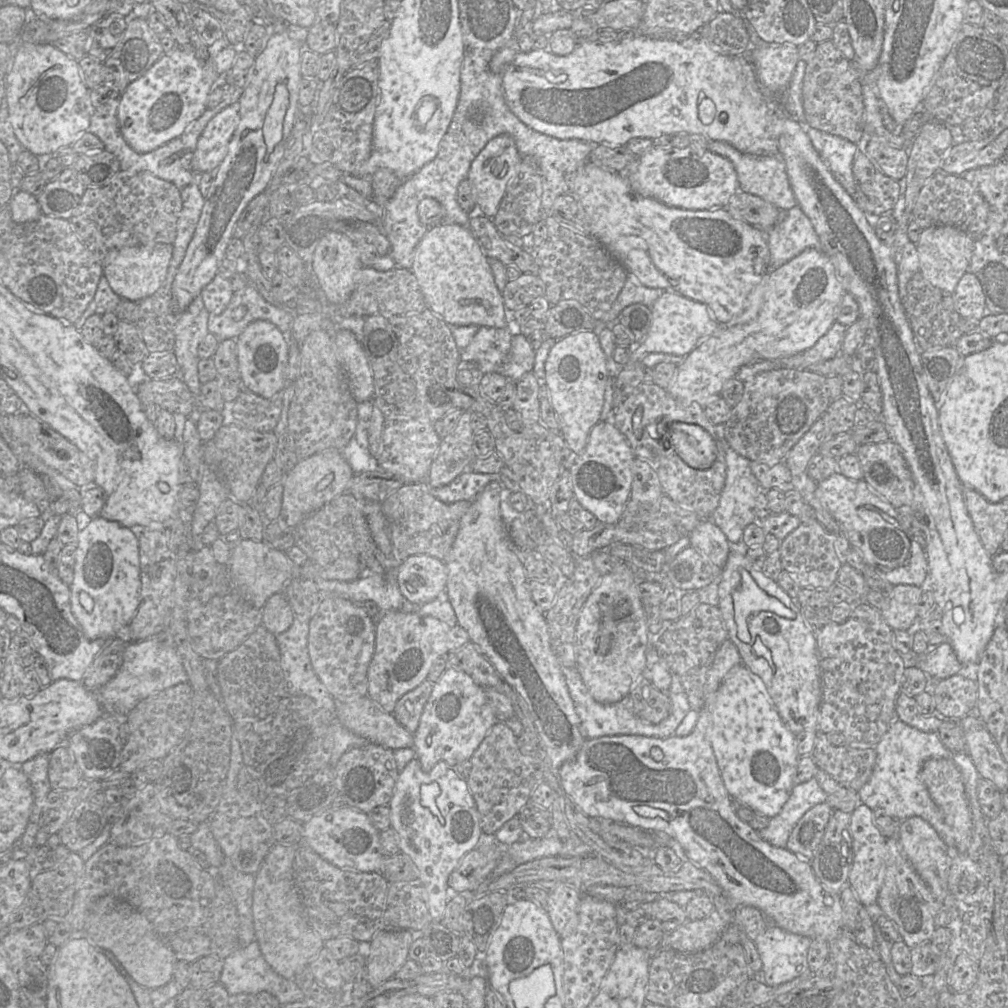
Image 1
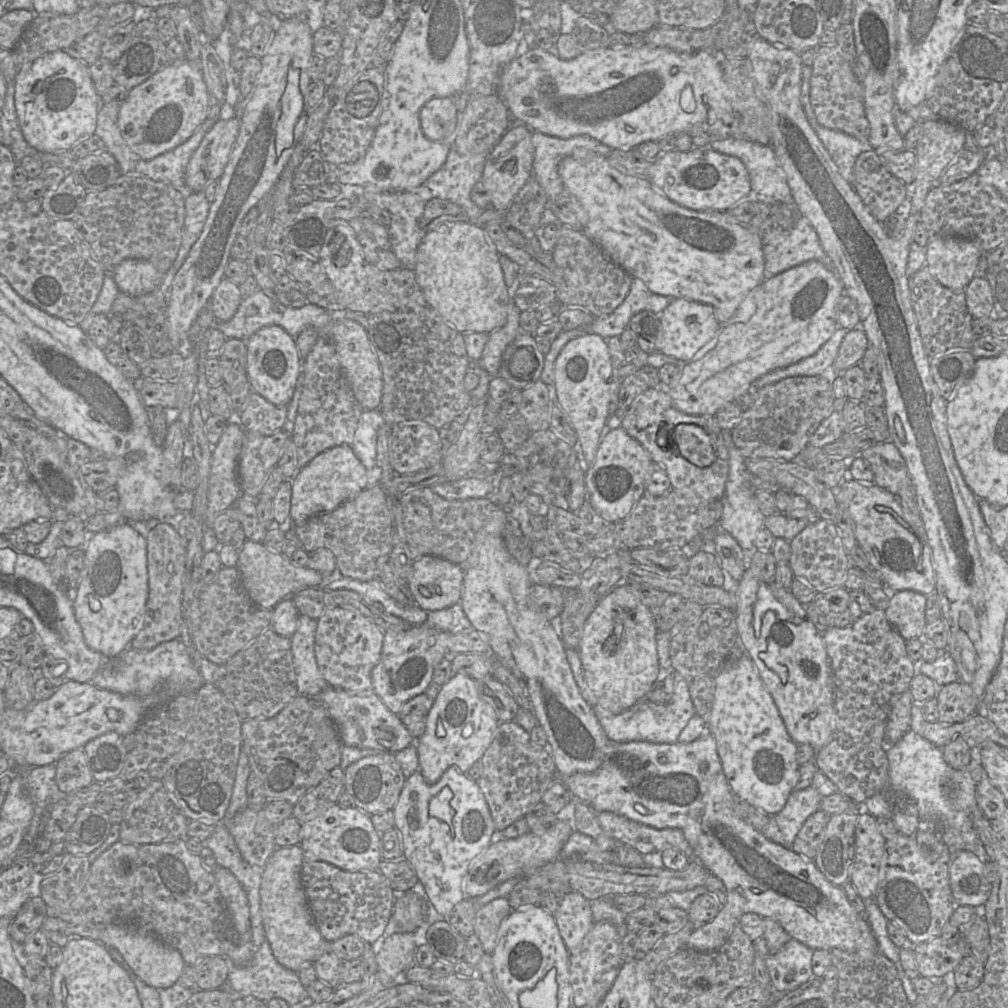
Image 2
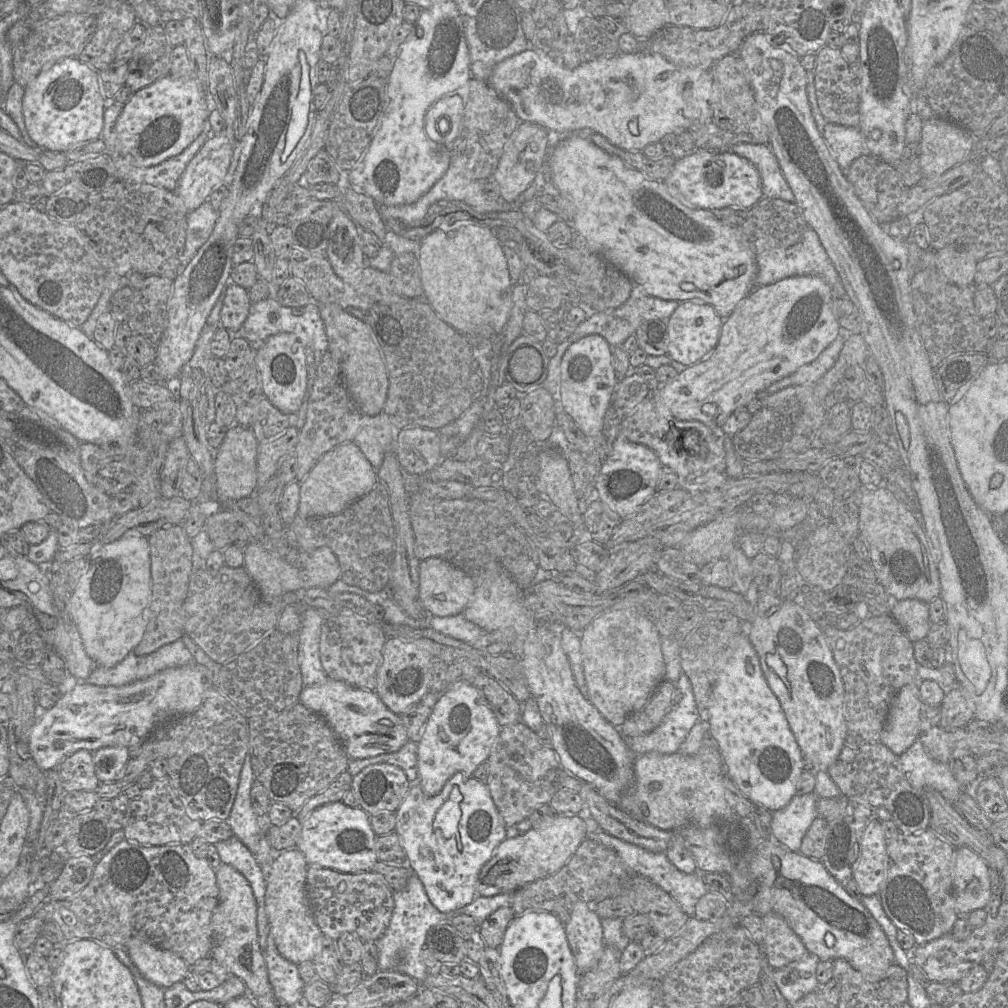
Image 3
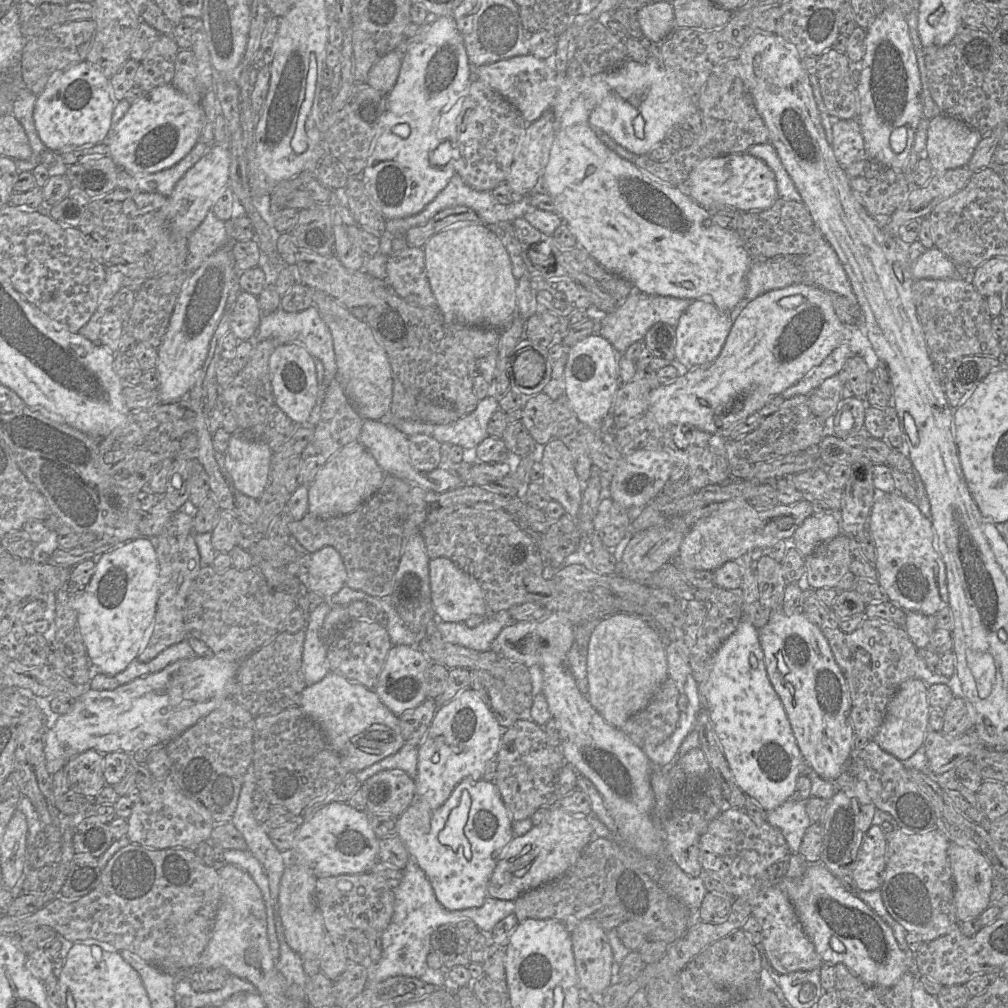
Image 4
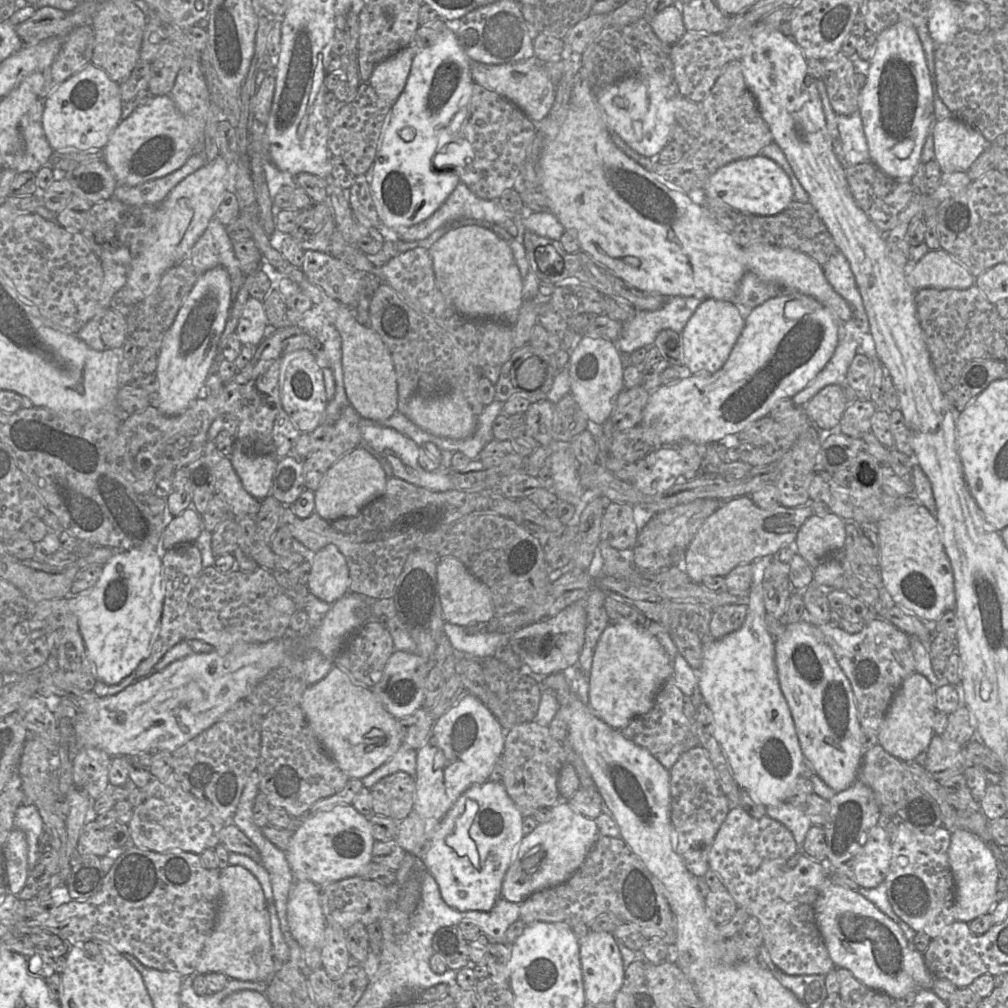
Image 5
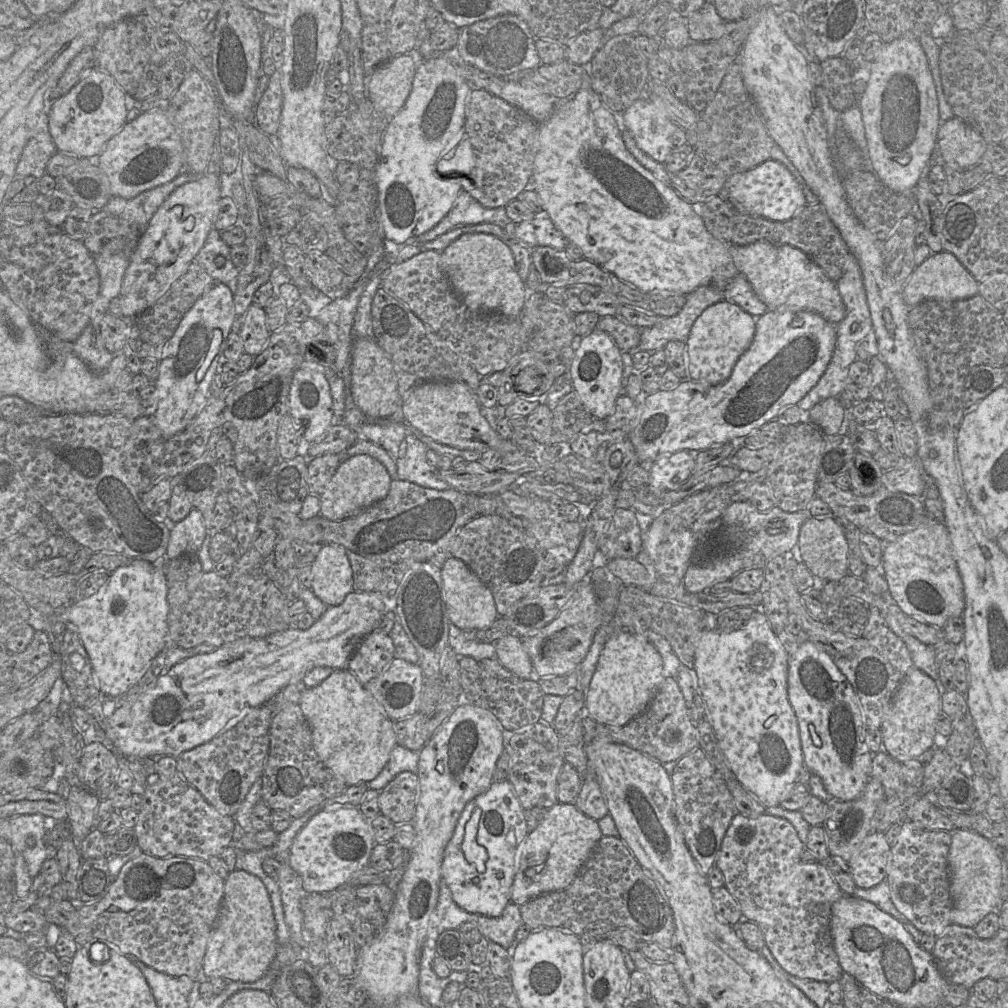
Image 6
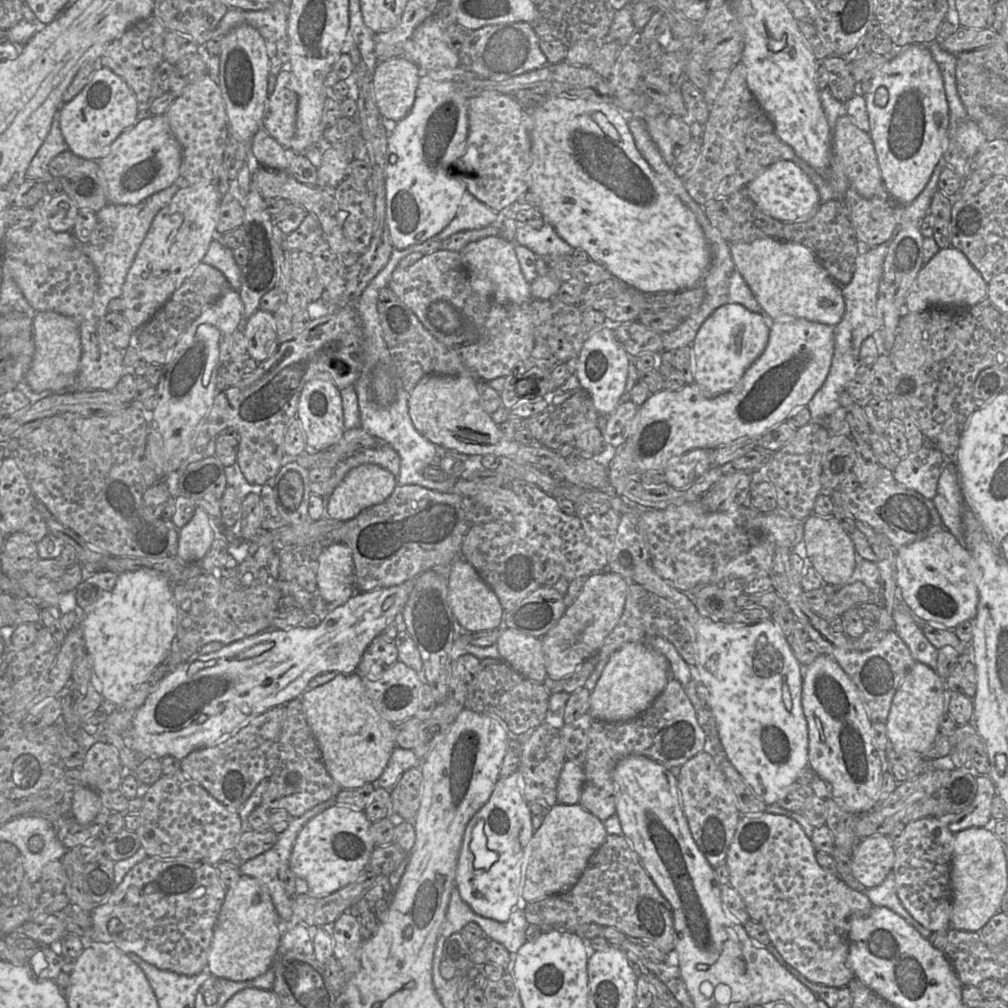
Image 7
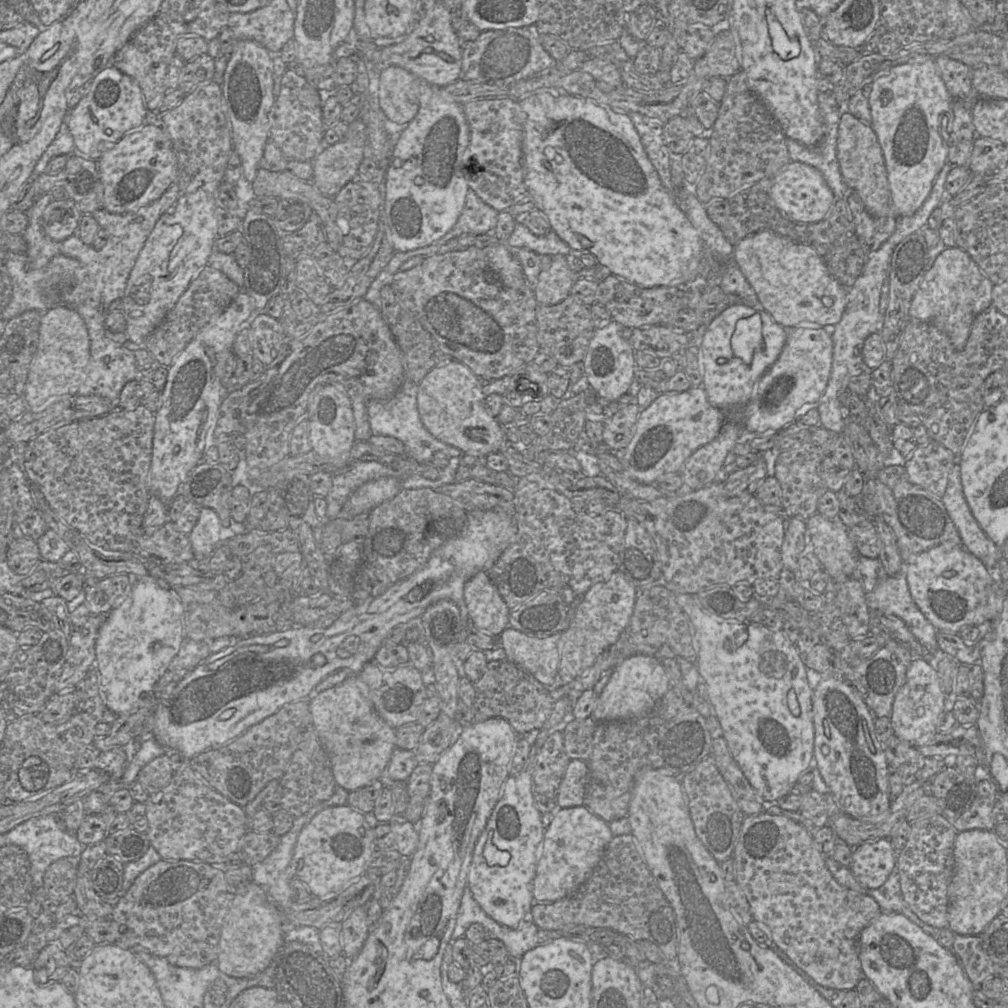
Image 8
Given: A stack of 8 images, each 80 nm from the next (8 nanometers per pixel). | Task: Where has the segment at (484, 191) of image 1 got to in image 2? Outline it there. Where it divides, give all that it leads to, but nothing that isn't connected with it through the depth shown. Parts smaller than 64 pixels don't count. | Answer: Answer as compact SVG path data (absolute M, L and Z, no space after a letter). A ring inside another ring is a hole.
M511 125L486 158L481 182L490 198L490 206L504 212L513 198L533 175L534 146L532 132L526 125Z

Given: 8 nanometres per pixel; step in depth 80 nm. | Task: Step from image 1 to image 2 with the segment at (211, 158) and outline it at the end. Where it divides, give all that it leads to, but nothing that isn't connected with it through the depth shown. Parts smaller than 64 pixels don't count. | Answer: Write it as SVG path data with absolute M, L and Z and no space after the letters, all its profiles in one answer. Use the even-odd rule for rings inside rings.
M224 102L220 119L213 123L187 164L184 181L189 191L203 191L210 182L219 180L238 134L239 118Z

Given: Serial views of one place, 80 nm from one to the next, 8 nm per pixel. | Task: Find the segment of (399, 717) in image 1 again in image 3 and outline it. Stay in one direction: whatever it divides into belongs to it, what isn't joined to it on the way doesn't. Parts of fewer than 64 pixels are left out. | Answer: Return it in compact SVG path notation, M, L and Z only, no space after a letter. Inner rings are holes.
M429 691L418 702L400 714L409 741L418 743L424 732L429 716L442 693Z

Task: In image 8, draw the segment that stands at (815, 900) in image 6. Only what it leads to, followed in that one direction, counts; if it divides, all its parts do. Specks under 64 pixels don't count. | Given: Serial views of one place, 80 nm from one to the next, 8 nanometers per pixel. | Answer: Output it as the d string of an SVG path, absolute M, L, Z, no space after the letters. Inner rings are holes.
M765 810L745 816L732 859L735 882L749 902L755 921L769 933L773 943L818 984L838 990L855 990L864 978L859 955L861 932L881 913L880 906L868 894L841 886L825 865L825 857L813 837L798 822Z

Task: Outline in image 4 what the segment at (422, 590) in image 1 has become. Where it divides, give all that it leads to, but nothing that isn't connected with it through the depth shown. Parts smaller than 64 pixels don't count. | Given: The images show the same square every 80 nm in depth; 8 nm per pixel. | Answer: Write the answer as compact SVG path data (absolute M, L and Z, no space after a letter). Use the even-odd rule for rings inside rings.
M445 557L430 559L431 603L438 621L464 622L473 615L489 616L484 592L475 578Z

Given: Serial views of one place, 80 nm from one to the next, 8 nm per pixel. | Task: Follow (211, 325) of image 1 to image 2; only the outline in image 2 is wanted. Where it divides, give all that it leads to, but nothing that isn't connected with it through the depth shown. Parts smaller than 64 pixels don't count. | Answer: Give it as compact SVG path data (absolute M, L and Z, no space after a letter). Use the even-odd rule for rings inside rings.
M260 289L253 295L244 297L235 315L228 321L215 321L214 327L219 329L227 339L236 338L247 341L259 329L276 325L285 330L294 339L305 329L312 328L318 337L330 339L332 317L326 309L312 303L307 303L300 308L282 305L277 299L272 299Z

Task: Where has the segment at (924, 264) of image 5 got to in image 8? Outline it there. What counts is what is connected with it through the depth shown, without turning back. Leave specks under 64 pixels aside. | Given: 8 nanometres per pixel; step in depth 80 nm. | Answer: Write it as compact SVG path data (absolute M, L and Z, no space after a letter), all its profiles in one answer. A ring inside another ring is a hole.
M948 247L937 256L914 294L910 317L937 326L948 335L955 349L961 351L975 317L992 305L993 286L967 252L959 247Z

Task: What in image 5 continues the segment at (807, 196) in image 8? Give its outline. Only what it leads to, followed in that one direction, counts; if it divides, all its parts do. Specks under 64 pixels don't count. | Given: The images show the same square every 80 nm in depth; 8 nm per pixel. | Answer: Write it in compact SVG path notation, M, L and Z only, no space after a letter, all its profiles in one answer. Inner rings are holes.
M763 155L738 159L719 168L707 181L703 194L737 212L760 216L779 214L794 201L789 176L776 162Z

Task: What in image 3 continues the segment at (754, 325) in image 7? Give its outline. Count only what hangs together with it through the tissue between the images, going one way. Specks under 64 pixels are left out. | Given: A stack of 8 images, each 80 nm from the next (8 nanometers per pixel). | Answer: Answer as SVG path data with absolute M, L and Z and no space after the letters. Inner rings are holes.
M701 300L679 303L667 320L669 342L666 355L685 366L707 360L718 343L722 324L723 319L715 309Z

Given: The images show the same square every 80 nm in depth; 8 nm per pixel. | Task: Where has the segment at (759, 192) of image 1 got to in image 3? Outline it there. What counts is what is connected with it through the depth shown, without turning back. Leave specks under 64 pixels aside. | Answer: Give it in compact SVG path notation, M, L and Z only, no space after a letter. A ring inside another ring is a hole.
M739 143L728 151L746 158L757 168L760 174L763 198L782 199L795 203L795 196L768 144Z

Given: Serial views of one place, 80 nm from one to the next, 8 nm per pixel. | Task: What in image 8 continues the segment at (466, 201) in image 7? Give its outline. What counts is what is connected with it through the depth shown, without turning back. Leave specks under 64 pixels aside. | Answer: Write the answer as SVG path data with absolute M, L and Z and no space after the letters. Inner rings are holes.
M469 189L456 224L434 244L445 244L462 235L491 235L497 225L499 213Z

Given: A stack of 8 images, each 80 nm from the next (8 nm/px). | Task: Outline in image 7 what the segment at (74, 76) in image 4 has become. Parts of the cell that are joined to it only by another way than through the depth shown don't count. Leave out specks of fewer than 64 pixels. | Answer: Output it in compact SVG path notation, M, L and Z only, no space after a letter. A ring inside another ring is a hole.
M98 67L82 91L61 105L57 117L69 151L80 158L99 161L110 145L137 123L140 107L134 91L121 77L107 67Z

